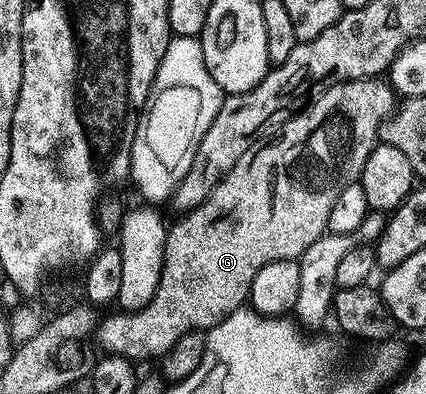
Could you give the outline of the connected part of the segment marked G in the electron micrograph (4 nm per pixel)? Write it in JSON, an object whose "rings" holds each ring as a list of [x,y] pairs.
{"rings":[[[377,77],[358,78],[354,82],[341,82],[332,88],[328,88],[318,98],[313,99],[309,104],[303,106],[301,110],[295,112],[291,118],[283,121],[280,126],[282,131],[271,142],[266,142],[263,146],[261,144],[255,145],[248,152],[244,152],[244,156],[240,156],[240,160],[236,160],[234,167],[216,184],[216,188],[207,196],[205,202],[197,206],[196,209],[189,211],[185,216],[179,217],[182,219],[174,227],[171,225],[167,229],[164,268],[160,276],[160,288],[156,288],[156,296],[146,307],[134,314],[116,312],[110,320],[106,321],[105,319],[103,321],[98,332],[98,337],[100,336],[100,342],[104,348],[103,351],[106,354],[120,354],[131,360],[150,358],[153,354],[155,356],[165,354],[168,348],[172,348],[172,344],[176,344],[176,340],[180,340],[180,336],[184,336],[194,329],[205,332],[211,326],[229,316],[234,310],[243,309],[244,303],[250,297],[252,280],[256,280],[256,272],[260,272],[260,268],[264,268],[264,264],[272,264],[272,260],[286,260],[288,258],[297,260],[302,257],[303,252],[309,246],[322,238],[322,235],[327,233],[328,216],[332,212],[332,204],[336,204],[336,196],[340,194],[345,186],[361,179],[364,164],[379,141],[378,128],[382,125],[383,118],[387,117],[395,109],[395,91],[385,81],[382,81],[383,83],[378,81],[382,80]]]}

